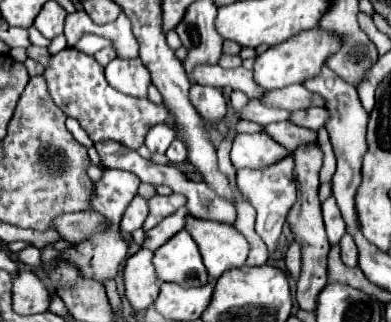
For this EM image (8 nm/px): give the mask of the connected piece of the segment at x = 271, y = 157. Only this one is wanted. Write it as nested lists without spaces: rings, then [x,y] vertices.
[[[265,132],[239,134],[231,148],[231,162],[235,168],[267,168],[285,156],[293,156],[287,148],[281,148]]]

